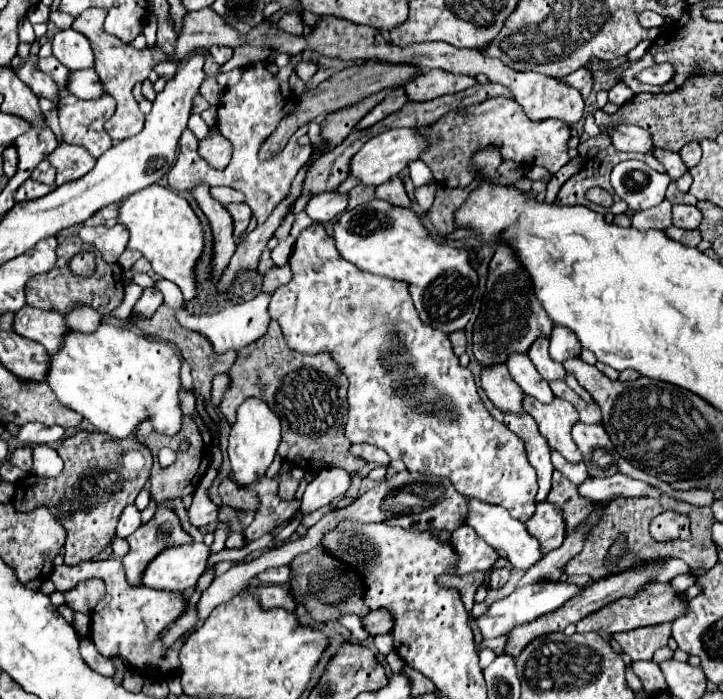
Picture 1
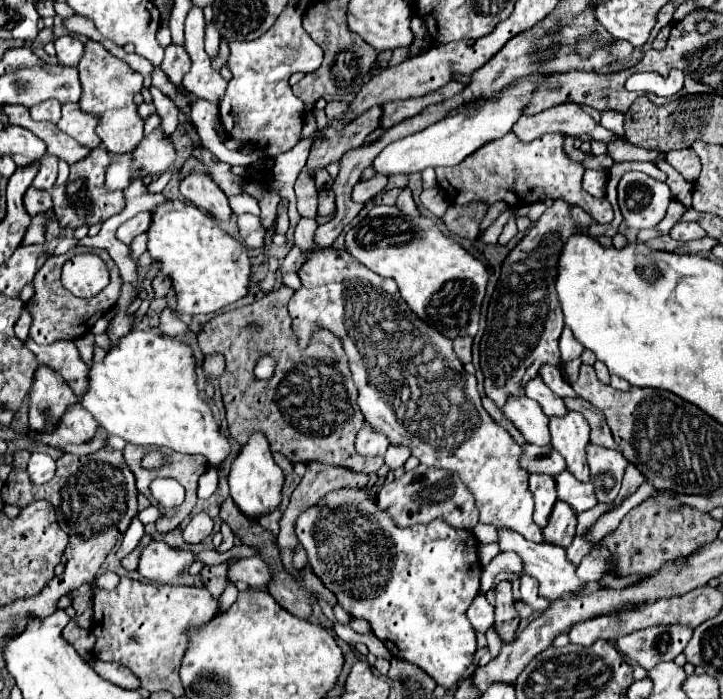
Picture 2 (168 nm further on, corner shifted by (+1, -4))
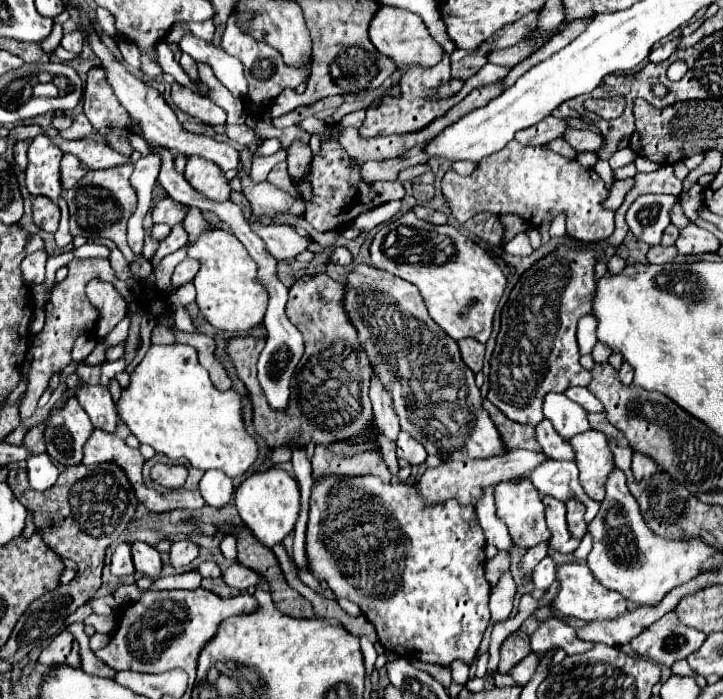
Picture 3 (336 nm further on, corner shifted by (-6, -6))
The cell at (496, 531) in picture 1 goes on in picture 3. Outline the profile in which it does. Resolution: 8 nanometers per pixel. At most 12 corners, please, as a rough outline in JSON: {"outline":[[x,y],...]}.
{"outline":[[584,563],[558,565],[552,605],[582,621],[616,619],[620,593],[602,587]]}

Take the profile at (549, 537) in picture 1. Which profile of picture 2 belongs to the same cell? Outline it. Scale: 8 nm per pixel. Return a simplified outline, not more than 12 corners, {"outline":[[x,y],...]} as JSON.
{"outline":[[557,501],[543,539],[569,547],[577,525],[575,511]]}

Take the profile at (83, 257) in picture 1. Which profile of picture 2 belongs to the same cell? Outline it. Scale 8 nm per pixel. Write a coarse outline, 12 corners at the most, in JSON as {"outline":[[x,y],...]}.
{"outline":[[95,253],[63,265],[61,281],[73,295],[93,297],[109,283]]}

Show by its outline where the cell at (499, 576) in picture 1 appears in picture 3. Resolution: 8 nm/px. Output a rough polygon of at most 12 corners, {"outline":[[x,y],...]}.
{"outline":[[514,633],[502,645],[500,673],[510,673],[530,653],[528,635]]}

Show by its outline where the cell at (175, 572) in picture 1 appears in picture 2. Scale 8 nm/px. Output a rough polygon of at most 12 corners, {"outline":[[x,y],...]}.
{"outline":[[151,541],[139,559],[143,579],[177,583],[195,561],[189,549]]}

